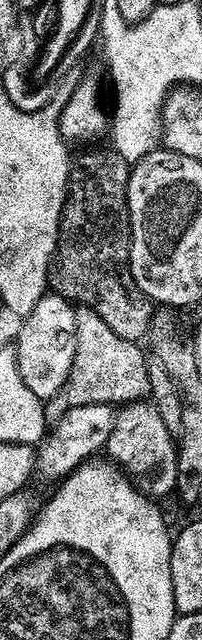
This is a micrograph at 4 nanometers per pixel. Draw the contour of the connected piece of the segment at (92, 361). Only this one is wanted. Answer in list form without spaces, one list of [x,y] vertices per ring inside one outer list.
[[[78,307],[74,316],[76,357],[72,357],[72,369],[60,393],[45,400],[44,417],[50,425],[58,423],[68,412],[77,407],[93,403],[107,405],[137,403],[145,400],[150,393],[146,355],[141,351],[141,346],[112,333],[112,329],[108,329],[108,325],[104,325],[104,321],[100,321],[100,317],[96,317],[92,309]]]

